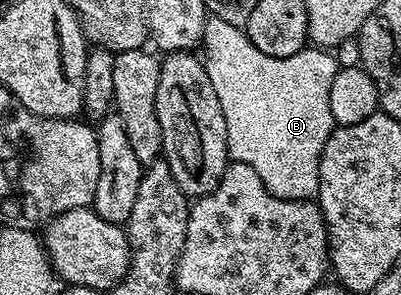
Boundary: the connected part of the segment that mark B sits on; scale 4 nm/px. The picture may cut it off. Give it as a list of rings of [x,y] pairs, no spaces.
[[[211,16],[205,24],[201,57],[209,72],[213,92],[217,92],[217,100],[221,100],[221,112],[225,112],[230,161],[249,164],[273,196],[302,202],[314,199],[319,192],[321,152],[336,127],[332,109],[329,108],[330,89],[335,74],[341,69],[336,55],[323,48],[304,48],[284,58],[265,56],[261,48],[247,40],[246,29],[239,27],[238,30],[233,23]]]

